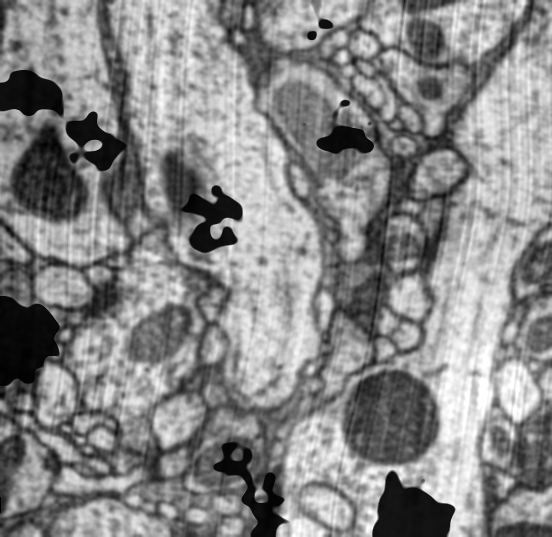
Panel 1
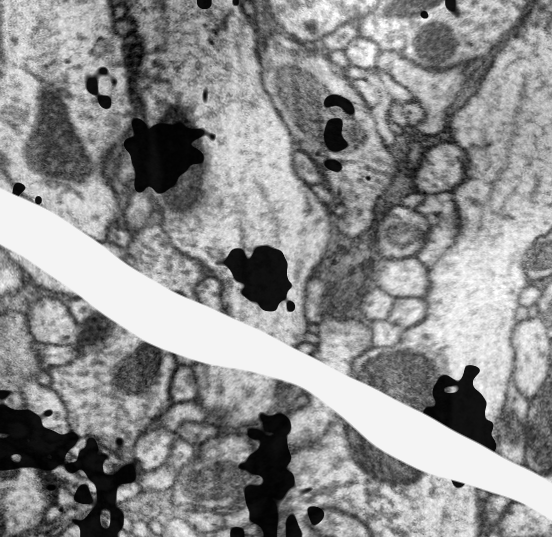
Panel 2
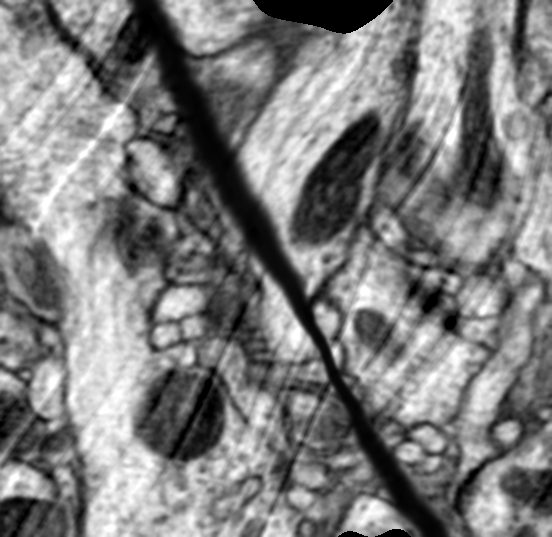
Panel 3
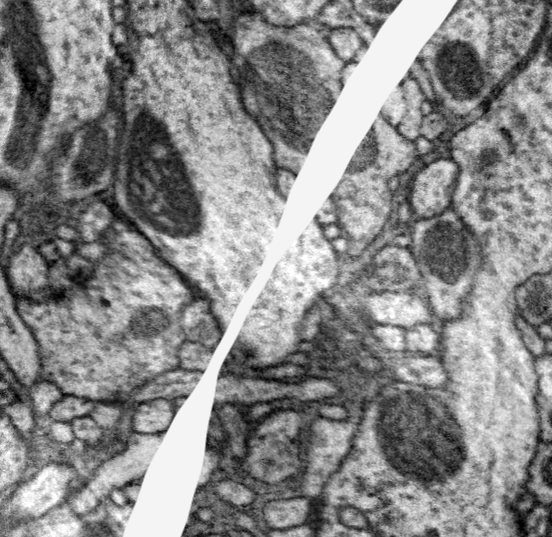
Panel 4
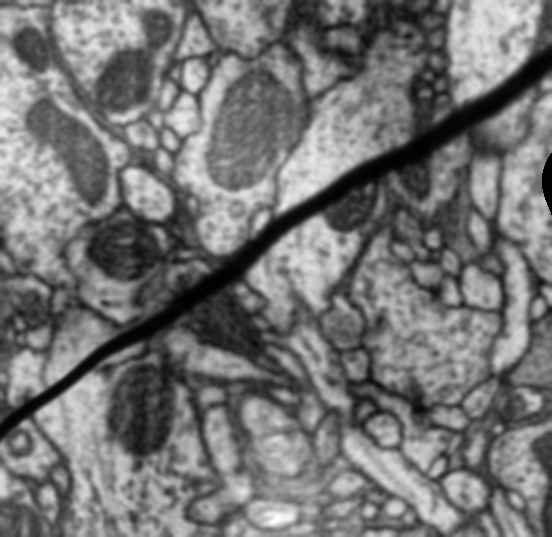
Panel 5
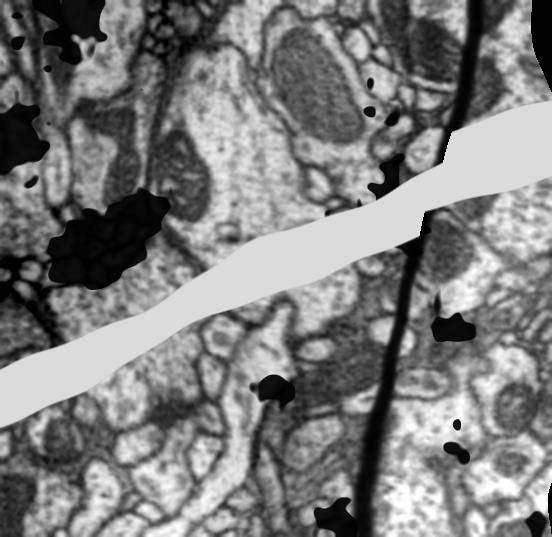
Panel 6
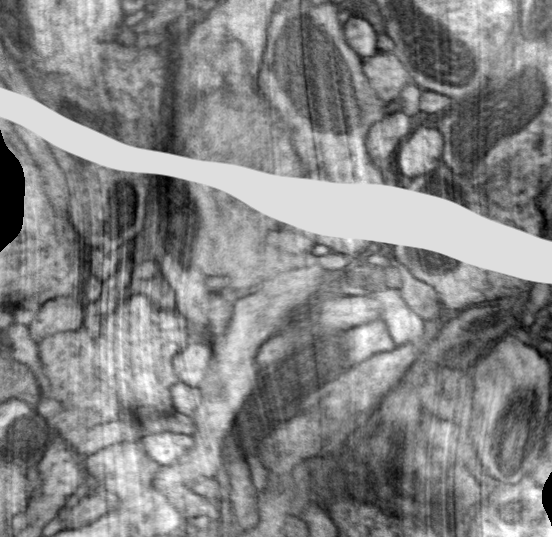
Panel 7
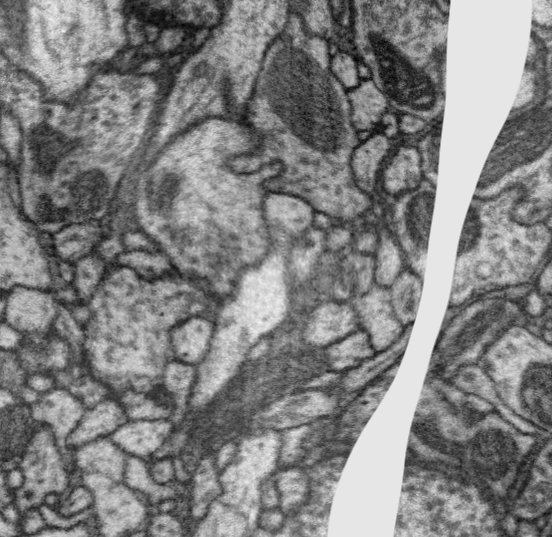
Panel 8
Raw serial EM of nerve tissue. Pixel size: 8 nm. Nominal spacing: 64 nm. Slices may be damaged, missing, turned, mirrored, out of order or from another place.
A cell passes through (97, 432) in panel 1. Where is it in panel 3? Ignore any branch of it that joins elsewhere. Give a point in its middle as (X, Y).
(412, 452)

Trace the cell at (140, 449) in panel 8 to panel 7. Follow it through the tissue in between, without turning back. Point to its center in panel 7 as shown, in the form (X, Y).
(164, 448)

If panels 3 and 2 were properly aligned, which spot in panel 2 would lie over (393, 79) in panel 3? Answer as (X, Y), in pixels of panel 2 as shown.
(156, 67)

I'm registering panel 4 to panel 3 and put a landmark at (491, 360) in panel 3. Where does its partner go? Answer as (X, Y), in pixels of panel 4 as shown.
(20, 322)

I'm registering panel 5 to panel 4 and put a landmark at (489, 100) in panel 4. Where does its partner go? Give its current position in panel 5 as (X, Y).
(93, 104)

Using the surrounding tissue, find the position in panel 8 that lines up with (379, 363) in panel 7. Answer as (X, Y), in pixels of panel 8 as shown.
(361, 367)

